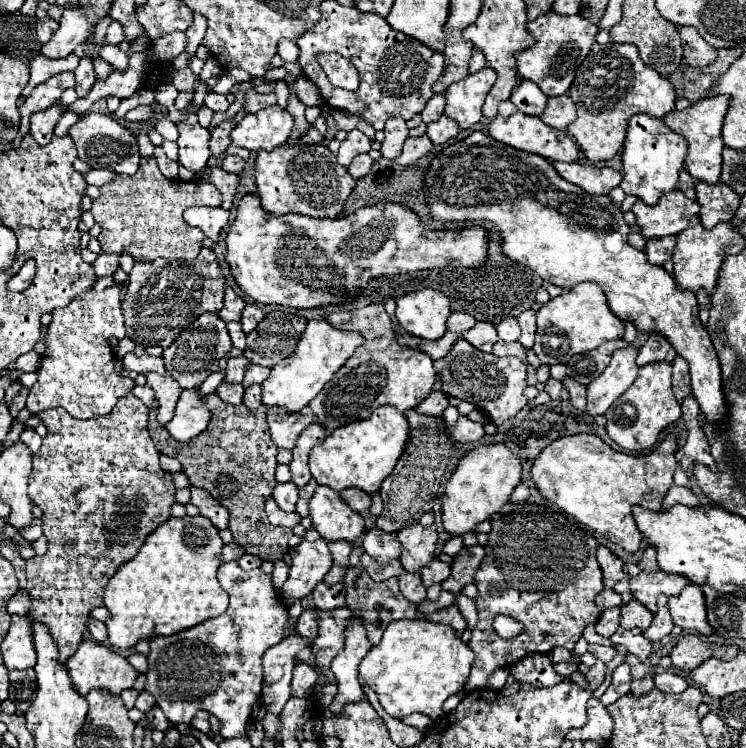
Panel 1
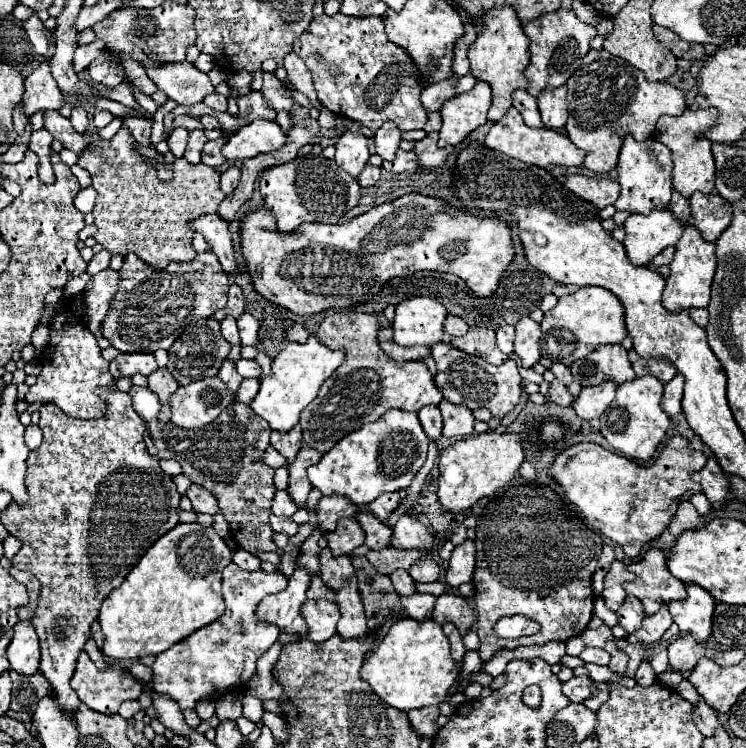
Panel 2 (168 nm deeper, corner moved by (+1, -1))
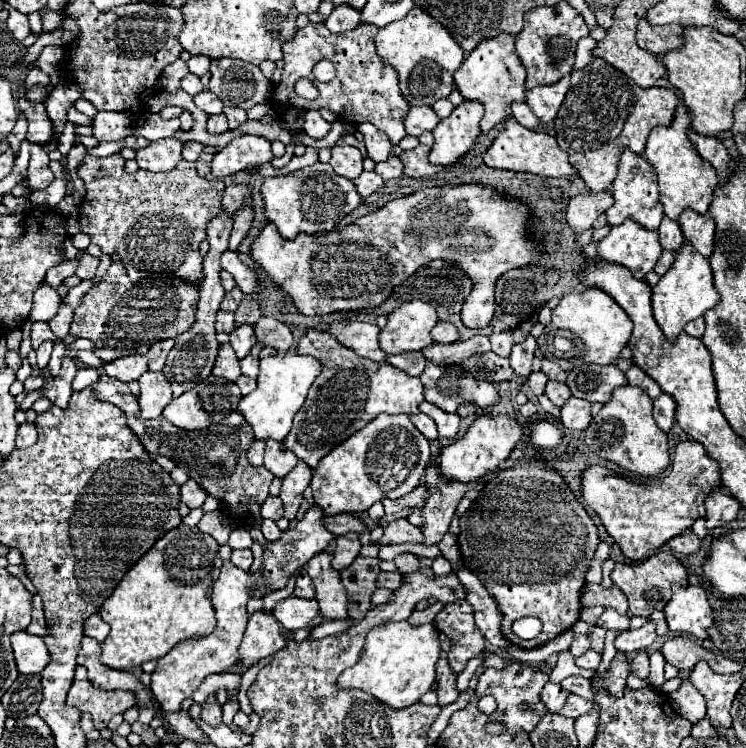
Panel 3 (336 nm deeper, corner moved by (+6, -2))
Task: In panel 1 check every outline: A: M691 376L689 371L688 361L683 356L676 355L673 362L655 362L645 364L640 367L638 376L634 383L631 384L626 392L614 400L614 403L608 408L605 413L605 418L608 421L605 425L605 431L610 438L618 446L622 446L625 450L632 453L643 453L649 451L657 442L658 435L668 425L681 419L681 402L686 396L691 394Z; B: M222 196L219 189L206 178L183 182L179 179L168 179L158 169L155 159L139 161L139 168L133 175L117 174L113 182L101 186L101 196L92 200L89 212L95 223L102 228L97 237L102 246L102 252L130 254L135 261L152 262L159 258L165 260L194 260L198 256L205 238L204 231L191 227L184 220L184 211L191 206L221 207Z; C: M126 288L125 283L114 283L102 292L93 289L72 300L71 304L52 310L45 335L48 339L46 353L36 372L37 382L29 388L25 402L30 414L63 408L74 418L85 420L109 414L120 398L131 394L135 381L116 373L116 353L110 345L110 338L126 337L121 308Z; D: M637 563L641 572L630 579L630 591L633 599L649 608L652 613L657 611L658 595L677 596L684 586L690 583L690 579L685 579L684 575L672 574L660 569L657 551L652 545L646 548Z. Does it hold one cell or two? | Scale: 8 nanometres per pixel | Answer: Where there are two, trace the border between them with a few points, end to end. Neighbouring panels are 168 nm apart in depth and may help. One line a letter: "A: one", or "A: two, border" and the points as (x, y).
A: two, border (671, 363), (671, 389), (674, 397), (680, 403)
B: one
C: one
D: one

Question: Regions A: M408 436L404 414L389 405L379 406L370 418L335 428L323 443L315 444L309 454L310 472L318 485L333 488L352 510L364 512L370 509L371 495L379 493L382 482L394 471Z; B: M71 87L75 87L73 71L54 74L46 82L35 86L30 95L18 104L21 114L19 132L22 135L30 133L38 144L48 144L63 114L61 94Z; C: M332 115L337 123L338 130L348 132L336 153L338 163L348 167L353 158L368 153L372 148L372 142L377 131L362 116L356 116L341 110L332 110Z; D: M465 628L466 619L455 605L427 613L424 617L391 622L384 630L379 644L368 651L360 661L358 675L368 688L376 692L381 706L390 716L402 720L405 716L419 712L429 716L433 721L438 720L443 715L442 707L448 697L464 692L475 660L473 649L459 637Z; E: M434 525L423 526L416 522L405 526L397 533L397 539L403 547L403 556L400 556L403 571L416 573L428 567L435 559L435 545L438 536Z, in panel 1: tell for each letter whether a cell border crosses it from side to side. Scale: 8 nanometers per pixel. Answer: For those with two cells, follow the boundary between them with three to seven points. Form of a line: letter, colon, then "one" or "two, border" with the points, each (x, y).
A: two, border (339, 492), (345, 487), (353, 486), (371, 494)
B: two, border (59, 99), (54, 100), (47, 107), (38, 109), (29, 117), (29, 132)
C: two, border (348, 132), (355, 128), (359, 129), (372, 141)
D: two, border (423, 618), (446, 623), (459, 635)
E: one

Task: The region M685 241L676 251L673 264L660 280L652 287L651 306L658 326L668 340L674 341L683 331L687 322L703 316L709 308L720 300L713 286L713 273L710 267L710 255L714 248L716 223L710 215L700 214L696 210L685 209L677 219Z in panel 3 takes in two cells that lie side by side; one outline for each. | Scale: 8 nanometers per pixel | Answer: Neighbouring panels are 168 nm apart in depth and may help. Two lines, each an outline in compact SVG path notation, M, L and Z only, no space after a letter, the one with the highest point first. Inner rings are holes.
M685 209L677 219L685 241L691 242L702 257L710 259L714 248L716 223L710 215L700 214L696 210Z
M684 241L681 249L676 251L668 272L652 287L651 306L658 326L668 340L674 341L687 322L703 316L709 308L716 306L719 300L720 295L713 286L709 258L702 257L691 242Z

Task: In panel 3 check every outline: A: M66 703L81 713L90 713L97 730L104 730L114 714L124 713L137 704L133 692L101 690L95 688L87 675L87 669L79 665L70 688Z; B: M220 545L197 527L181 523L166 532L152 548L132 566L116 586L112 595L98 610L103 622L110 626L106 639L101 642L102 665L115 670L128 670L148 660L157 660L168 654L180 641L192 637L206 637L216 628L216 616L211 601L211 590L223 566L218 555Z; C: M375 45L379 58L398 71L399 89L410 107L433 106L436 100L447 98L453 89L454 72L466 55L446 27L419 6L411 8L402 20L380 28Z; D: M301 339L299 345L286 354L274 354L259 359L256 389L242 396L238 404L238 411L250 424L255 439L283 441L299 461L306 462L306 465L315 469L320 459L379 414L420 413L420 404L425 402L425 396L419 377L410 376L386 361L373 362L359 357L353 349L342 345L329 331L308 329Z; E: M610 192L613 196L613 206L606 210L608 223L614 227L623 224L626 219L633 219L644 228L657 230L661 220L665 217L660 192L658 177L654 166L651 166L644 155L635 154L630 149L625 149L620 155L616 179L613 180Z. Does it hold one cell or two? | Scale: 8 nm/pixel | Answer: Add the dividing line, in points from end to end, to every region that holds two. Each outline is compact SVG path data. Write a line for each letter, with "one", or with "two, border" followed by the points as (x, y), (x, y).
A: one
B: one
C: one
D: two, border (293, 350), (315, 357), (322, 369), (309, 385), (305, 400), (293, 416), (283, 440)
E: one

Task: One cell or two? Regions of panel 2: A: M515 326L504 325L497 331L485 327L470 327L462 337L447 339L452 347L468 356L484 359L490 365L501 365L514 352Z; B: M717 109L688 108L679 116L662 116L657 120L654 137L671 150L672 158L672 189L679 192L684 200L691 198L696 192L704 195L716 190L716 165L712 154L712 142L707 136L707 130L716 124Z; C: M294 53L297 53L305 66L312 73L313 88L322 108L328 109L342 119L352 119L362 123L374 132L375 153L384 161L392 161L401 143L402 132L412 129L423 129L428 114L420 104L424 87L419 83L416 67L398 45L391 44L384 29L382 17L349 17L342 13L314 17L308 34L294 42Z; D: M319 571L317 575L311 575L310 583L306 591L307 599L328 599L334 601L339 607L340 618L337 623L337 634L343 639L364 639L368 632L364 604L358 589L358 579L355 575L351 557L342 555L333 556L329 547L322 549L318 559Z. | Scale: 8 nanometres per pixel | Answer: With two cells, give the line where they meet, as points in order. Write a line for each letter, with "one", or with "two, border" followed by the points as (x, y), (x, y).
A: two, border (496, 331), (496, 346), (508, 355)
B: one
C: two, border (374, 132), (386, 120), (389, 120), (401, 132)
D: two, border (318, 573), (318, 576), (335, 592), (334, 600)

